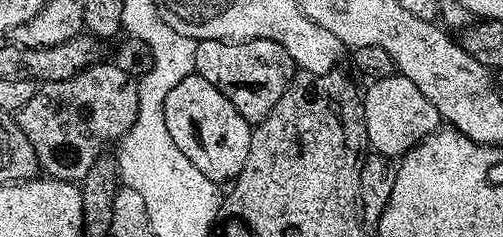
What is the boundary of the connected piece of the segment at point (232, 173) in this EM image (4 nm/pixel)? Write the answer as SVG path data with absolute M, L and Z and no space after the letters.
M195 74L171 86L168 98L164 98L164 126L168 126L168 134L172 134L180 154L209 180L232 182L244 170L252 125L203 76Z

